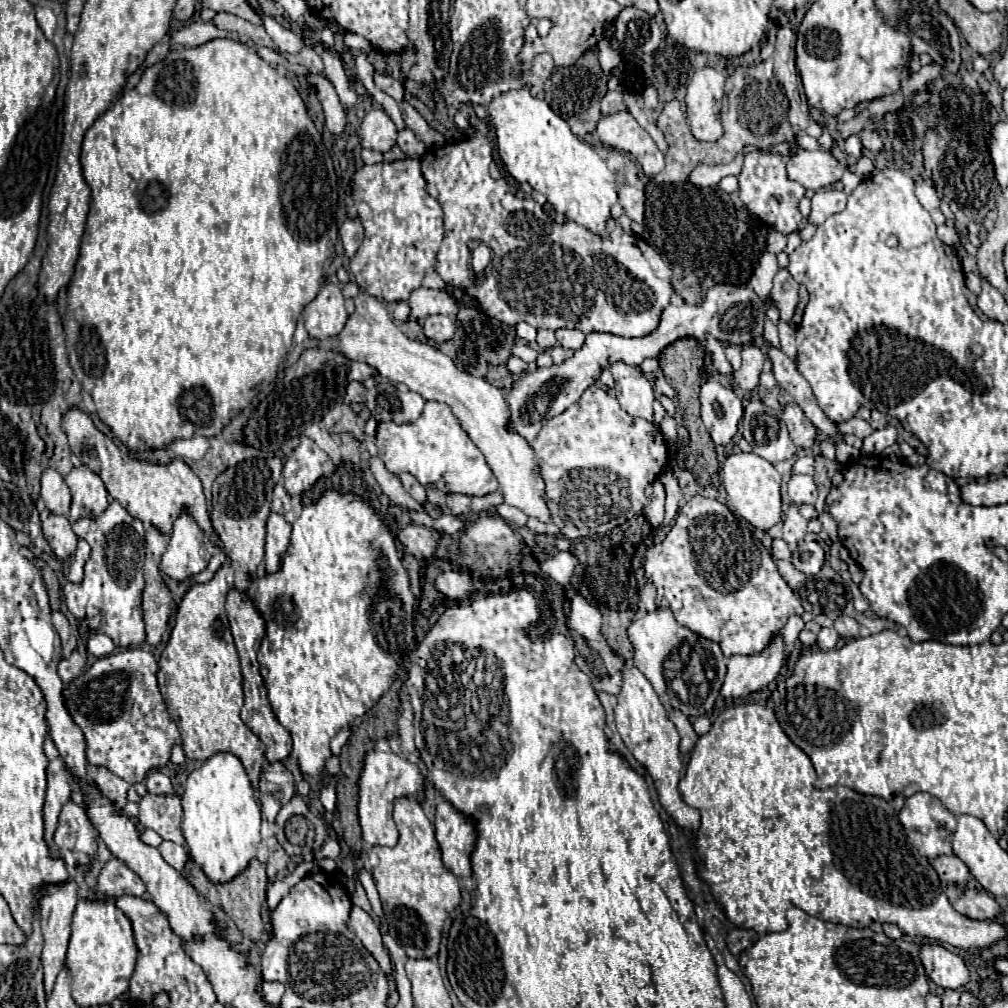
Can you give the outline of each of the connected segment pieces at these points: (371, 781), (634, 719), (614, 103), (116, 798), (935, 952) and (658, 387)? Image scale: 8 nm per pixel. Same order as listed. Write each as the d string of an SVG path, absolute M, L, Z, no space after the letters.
M370 751L364 761L364 769L360 775L360 801L358 801L358 817L362 827L362 837L368 845L388 845L394 847L398 843L398 831L392 819L394 801L400 797L414 797L418 803L424 801L424 777L420 767L398 757L392 751Z
M636 667L624 669L624 685L622 685L622 691L618 695L618 705L614 711L616 711L618 733L624 741L624 745L634 755L634 759L654 779L662 807L672 815L672 819L682 829L690 829L692 833L696 833L698 825L700 825L700 813L698 813L698 809L686 805L684 799L680 797L680 791L678 791L678 781L682 777L682 761L680 761L680 751L678 751L678 745L680 745L678 729L668 719L666 709L662 707L650 681Z
M608 91L608 93L602 97L602 101L600 101L600 109L602 109L604 115L626 109L626 105L624 105L624 101L622 101L622 93L618 93L618 91Z
M100 767L98 773L96 773L96 783L98 783L98 787L102 789L102 793L104 793L110 801L114 801L118 807L128 803L126 793L128 793L128 789L130 789L130 783L126 783L124 779L120 779L120 777L116 777L114 773L110 773L108 769Z
M936 943L922 945L920 959L926 969L926 975L942 989L960 989L970 981L968 967L962 961L962 957L948 951L942 945Z
M658 375L656 379L654 379L654 391L658 393L658 395L666 395L666 397L676 397L676 393L674 393L674 389L666 383L666 379L662 377L662 375Z

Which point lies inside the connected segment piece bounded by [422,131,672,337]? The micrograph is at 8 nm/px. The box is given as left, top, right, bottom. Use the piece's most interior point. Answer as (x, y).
(552, 276)

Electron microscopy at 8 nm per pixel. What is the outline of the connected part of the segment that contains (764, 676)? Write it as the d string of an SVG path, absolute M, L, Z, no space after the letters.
M776 635L768 649L758 655L734 655L728 659L728 673L722 683L722 697L746 697L774 681L784 663L784 643Z

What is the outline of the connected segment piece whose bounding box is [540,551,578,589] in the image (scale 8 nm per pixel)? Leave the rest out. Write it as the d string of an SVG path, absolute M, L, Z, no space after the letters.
M568 551L558 553L556 557L548 557L546 555L540 561L542 571L548 573L554 581L558 581L560 585L564 585L566 589L572 589L570 579L572 579L572 571L574 571L576 565L578 565L578 559L572 553L568 553Z

